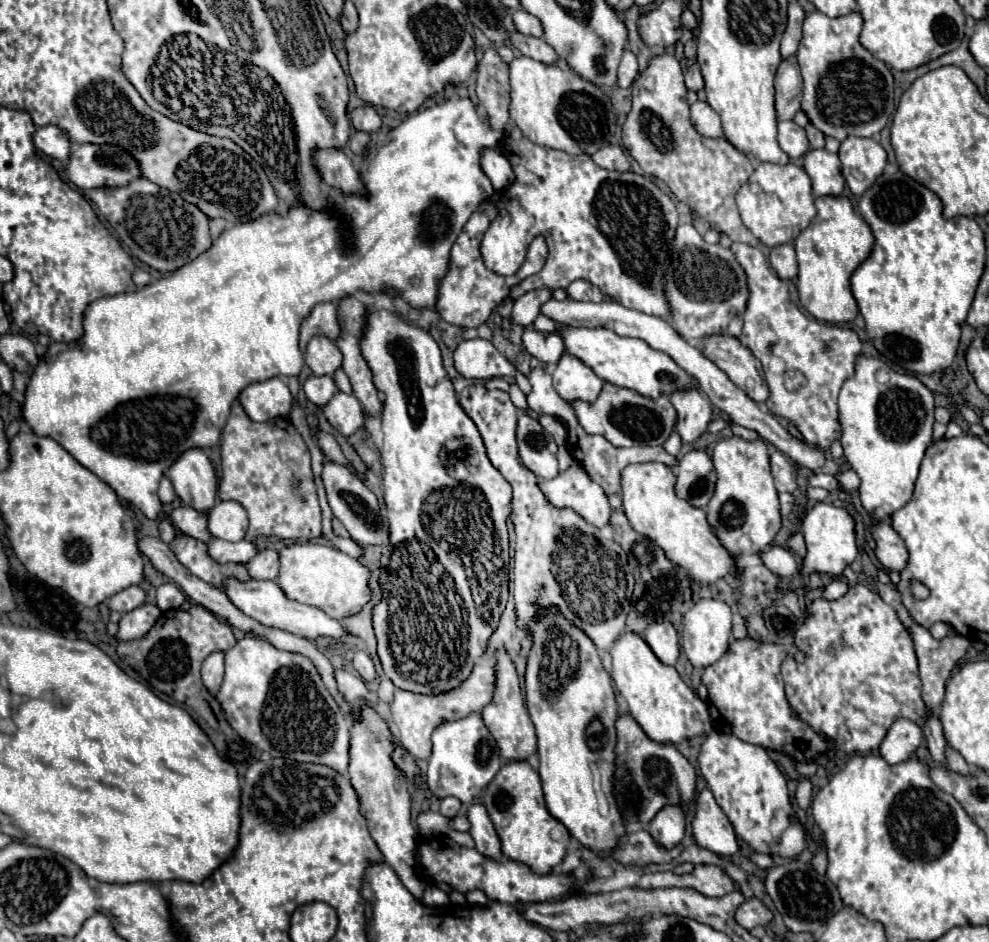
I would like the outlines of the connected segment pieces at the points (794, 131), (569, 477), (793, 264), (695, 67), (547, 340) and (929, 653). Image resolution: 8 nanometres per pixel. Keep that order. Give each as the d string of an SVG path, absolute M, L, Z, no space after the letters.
M791 120L779 122L779 146L789 158L801 158L809 150L809 140L805 136L805 130L797 126Z
M579 464L559 472L553 480L539 480L539 488L553 506L571 508L597 528L609 524L611 506L607 496Z
M781 244L771 250L769 262L779 274L781 280L793 280L799 272L797 268L797 258L795 258L795 248L791 244Z
M691 64L685 72L685 86L689 90L701 90L703 88L703 76L699 70L699 64Z
M533 328L525 330L523 346L531 356L535 356L543 364L557 364L557 360L563 356L563 350L565 350L559 334L539 332Z
M913 624L909 628L913 644L915 644L915 652L917 652L917 660L919 660L919 672L921 672L921 682L923 682L923 702L927 708L937 710L943 702L945 696L945 682L953 670L953 666L965 656L967 648L971 646L971 642L963 636L945 636L941 640L935 640L927 628Z

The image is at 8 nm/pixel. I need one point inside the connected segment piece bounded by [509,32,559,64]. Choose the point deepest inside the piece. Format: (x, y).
(536, 48)

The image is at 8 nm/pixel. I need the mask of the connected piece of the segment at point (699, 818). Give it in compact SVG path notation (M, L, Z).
M703 788L695 800L695 816L691 820L693 838L701 848L707 848L719 856L731 856L739 850L735 830L713 800L713 794Z

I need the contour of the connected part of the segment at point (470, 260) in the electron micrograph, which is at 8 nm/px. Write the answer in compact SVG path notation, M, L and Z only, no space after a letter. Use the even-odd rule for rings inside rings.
M483 202L469 218L469 222L465 224L463 232L459 234L457 242L453 244L451 248L451 256L449 256L449 270L447 274L441 278L439 282L439 290L437 290L437 312L439 316L449 322L449 324L455 324L455 326L463 326L463 328L477 328L481 326L489 314L493 312L495 306L499 306L507 296L509 296L509 290L511 286L515 286L519 282L517 276L513 278L505 278L505 276L499 276L499 274L491 274L483 260L481 260L481 252L479 252L479 246L481 246L481 240L483 240L483 234L487 232L489 224L493 222L495 218L495 204L493 202Z

